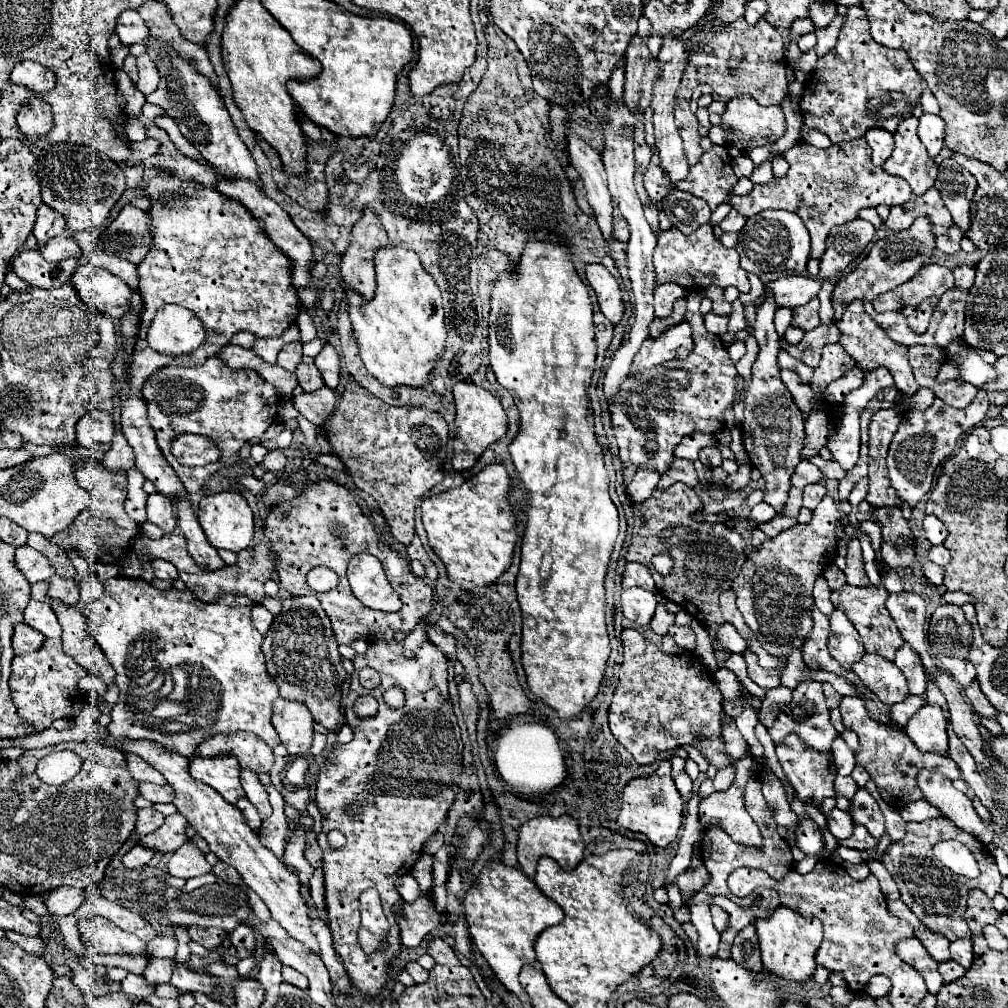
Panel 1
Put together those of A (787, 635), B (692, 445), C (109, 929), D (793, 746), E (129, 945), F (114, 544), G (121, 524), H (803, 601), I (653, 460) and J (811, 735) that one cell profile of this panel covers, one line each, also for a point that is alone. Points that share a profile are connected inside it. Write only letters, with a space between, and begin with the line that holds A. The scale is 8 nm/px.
A H
B
C E
D
F G
I
J

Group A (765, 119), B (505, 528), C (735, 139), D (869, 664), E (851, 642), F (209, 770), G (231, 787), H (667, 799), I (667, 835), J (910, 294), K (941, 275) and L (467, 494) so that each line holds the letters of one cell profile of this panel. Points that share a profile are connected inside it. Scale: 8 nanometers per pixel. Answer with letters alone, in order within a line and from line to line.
A C
B L
D
E
F G
H I
J K

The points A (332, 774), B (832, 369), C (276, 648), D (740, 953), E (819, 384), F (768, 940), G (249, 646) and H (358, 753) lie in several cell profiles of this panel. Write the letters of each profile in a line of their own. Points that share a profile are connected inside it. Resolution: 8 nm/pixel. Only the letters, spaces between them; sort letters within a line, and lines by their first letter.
A H
B E
C
D
F
G

